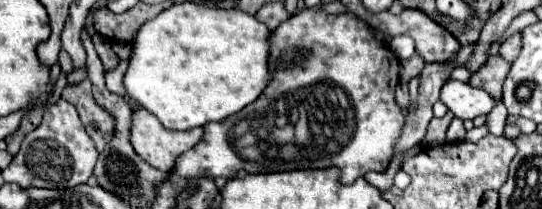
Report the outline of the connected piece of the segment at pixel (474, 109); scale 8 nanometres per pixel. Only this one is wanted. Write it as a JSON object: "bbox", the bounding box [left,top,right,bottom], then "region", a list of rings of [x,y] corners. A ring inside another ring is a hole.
{"bbox":[440,79,496,119],"region":[[[454,79],[444,83],[440,91],[440,101],[460,119],[474,119],[478,115],[486,115],[496,103],[482,89],[474,89],[470,83]]]}

